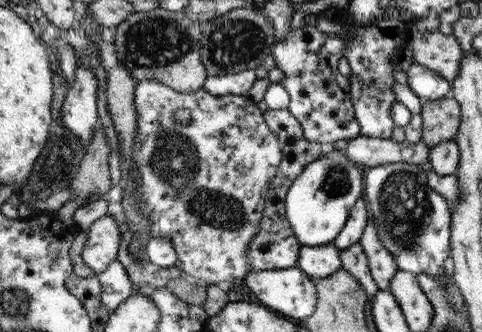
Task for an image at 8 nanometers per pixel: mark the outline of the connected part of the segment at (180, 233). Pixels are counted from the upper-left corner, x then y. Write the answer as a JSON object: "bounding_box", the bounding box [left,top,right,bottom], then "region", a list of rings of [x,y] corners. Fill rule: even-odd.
{"bounding_box":[131,80,283,289],"region":[[[156,80],[138,82],[135,110],[138,112],[137,144],[131,152],[131,160],[140,182],[141,205],[152,216],[150,238],[172,241],[178,254],[176,265],[193,281],[227,289],[243,283],[246,274],[252,271],[246,252],[260,231],[265,194],[283,158],[280,141],[266,123],[263,112],[249,96],[212,95],[203,89],[179,94]],[[181,109],[190,110],[187,124],[176,119]]]}

